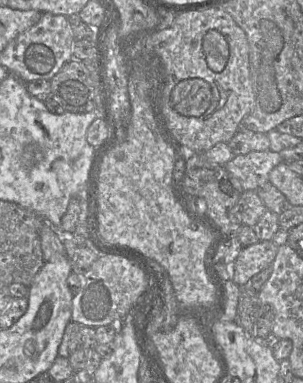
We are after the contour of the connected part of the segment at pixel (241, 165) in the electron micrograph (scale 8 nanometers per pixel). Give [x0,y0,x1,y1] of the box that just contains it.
[224,149,281,191]

